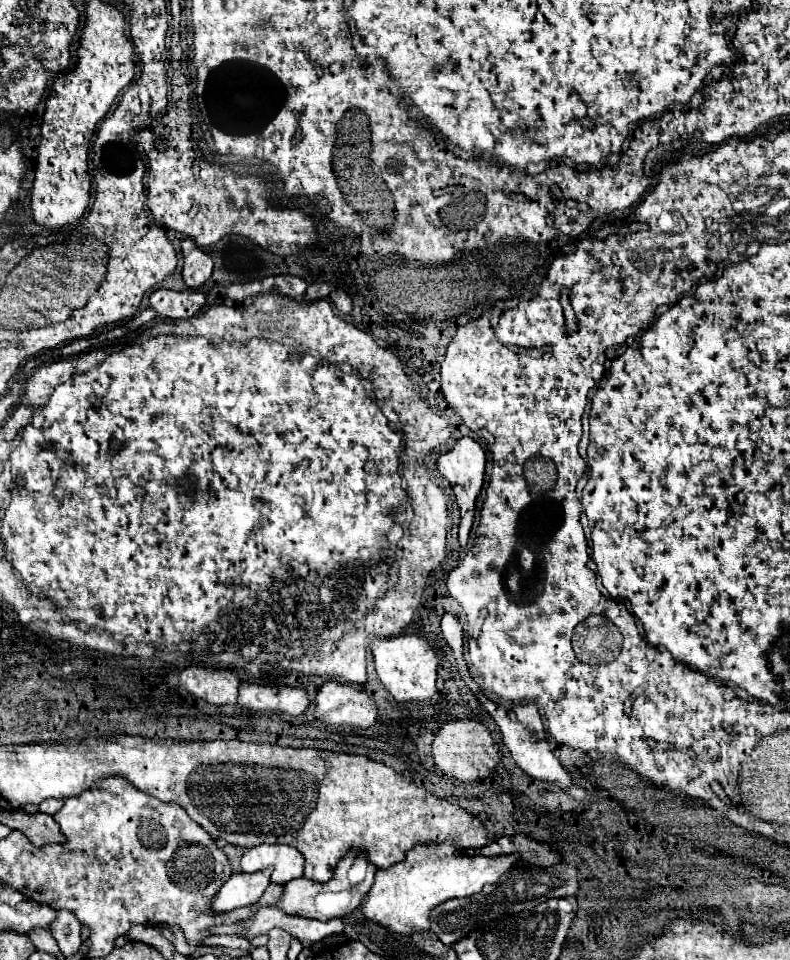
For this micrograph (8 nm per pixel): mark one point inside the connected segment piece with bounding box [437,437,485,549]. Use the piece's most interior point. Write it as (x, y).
(463, 466)

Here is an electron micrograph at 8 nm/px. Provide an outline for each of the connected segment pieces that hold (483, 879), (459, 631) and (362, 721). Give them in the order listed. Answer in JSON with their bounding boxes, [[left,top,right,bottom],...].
[[361,841,517,935],[441,613,463,645],[317,679,377,729]]

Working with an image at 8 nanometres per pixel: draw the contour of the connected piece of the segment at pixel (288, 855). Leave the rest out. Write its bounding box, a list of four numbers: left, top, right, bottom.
[241,845,305,885]

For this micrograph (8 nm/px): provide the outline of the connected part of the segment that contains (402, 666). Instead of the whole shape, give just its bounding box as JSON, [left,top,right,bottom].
[370,635,437,701]

